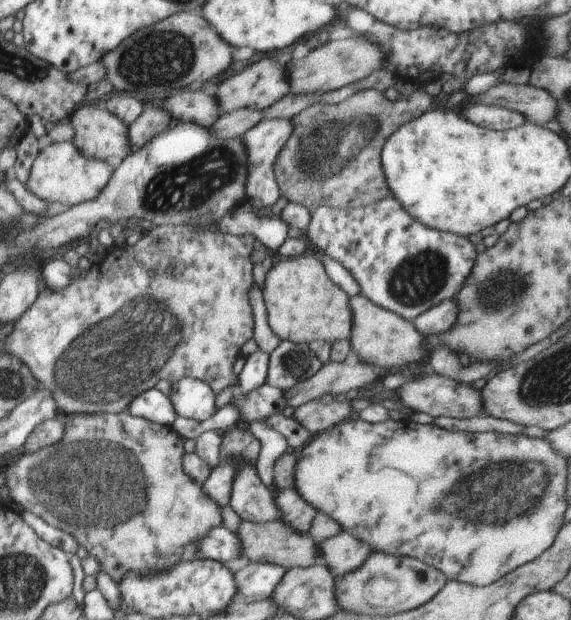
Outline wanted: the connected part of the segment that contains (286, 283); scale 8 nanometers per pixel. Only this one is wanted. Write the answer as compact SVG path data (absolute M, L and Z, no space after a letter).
M304 253L302 255L283 259L275 257L275 264L268 272L263 298L267 307L268 323L272 331L282 340L294 343L312 343L322 340L333 344L337 341L350 340L353 328L353 313L351 310L351 298L341 290L325 272L322 262Z

